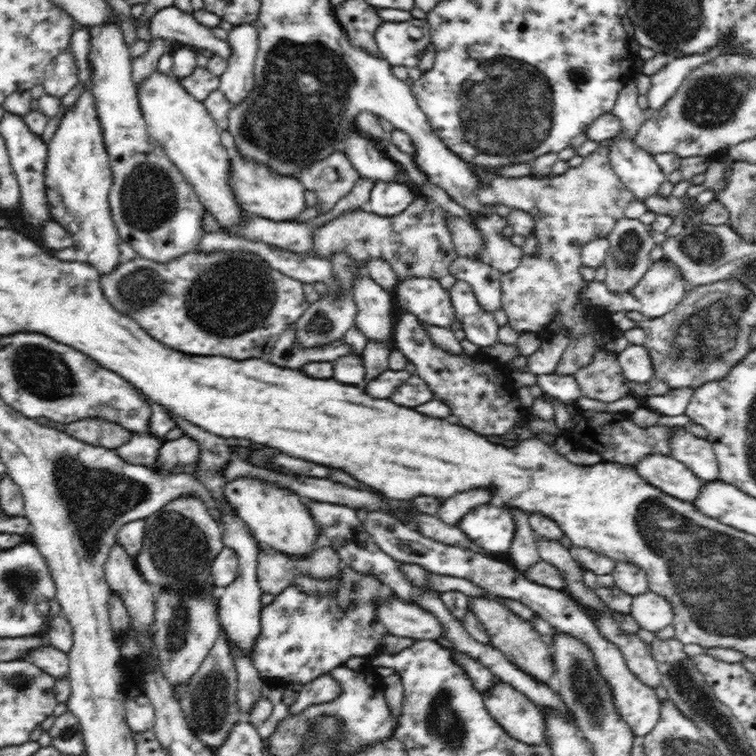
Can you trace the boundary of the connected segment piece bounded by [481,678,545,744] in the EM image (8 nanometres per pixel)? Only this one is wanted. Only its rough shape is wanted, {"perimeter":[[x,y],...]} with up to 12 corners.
{"perimeter":[[496,678],[481,699],[512,738],[542,744],[542,710]]}

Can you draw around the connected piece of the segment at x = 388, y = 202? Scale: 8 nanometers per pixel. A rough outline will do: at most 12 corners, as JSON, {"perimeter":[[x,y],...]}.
{"perimeter":[[378,181],[366,208],[378,216],[404,212],[416,191],[404,183]]}

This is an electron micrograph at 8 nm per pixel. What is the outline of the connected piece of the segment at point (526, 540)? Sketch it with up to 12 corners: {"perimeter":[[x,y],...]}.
{"perimeter":[[512,510],[515,533],[505,558],[525,573],[541,562],[528,514]]}

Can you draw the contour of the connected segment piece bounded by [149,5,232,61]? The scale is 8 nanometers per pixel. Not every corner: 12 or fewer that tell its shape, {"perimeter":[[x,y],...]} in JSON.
{"perimeter":[[174,5],[156,12],[152,37],[210,50],[226,61],[228,41]]}

